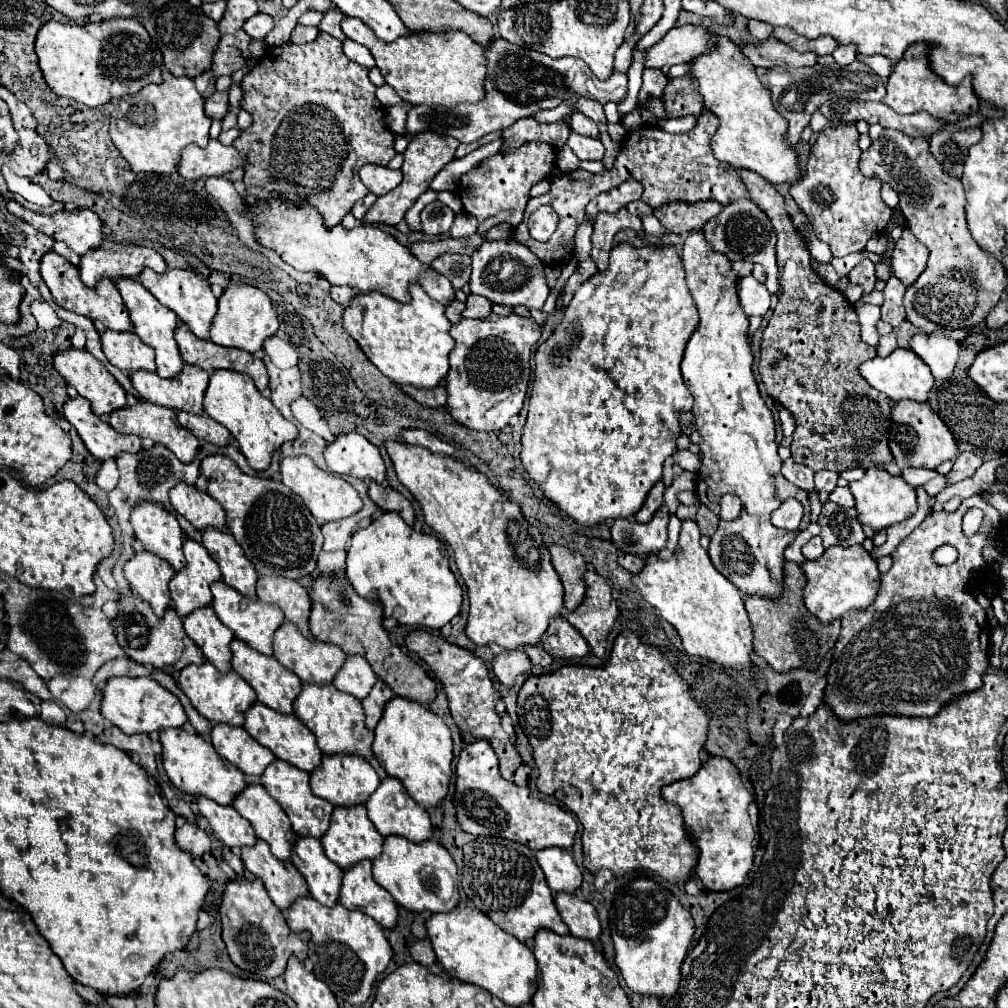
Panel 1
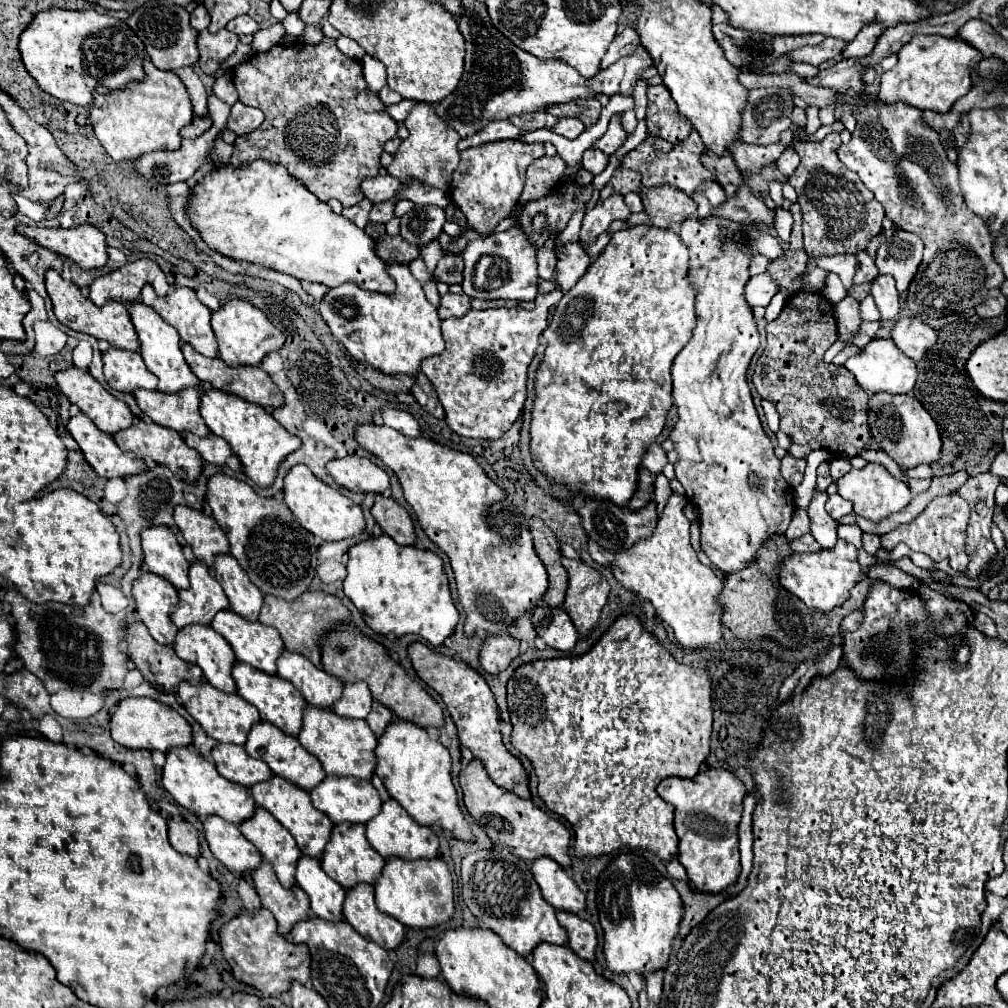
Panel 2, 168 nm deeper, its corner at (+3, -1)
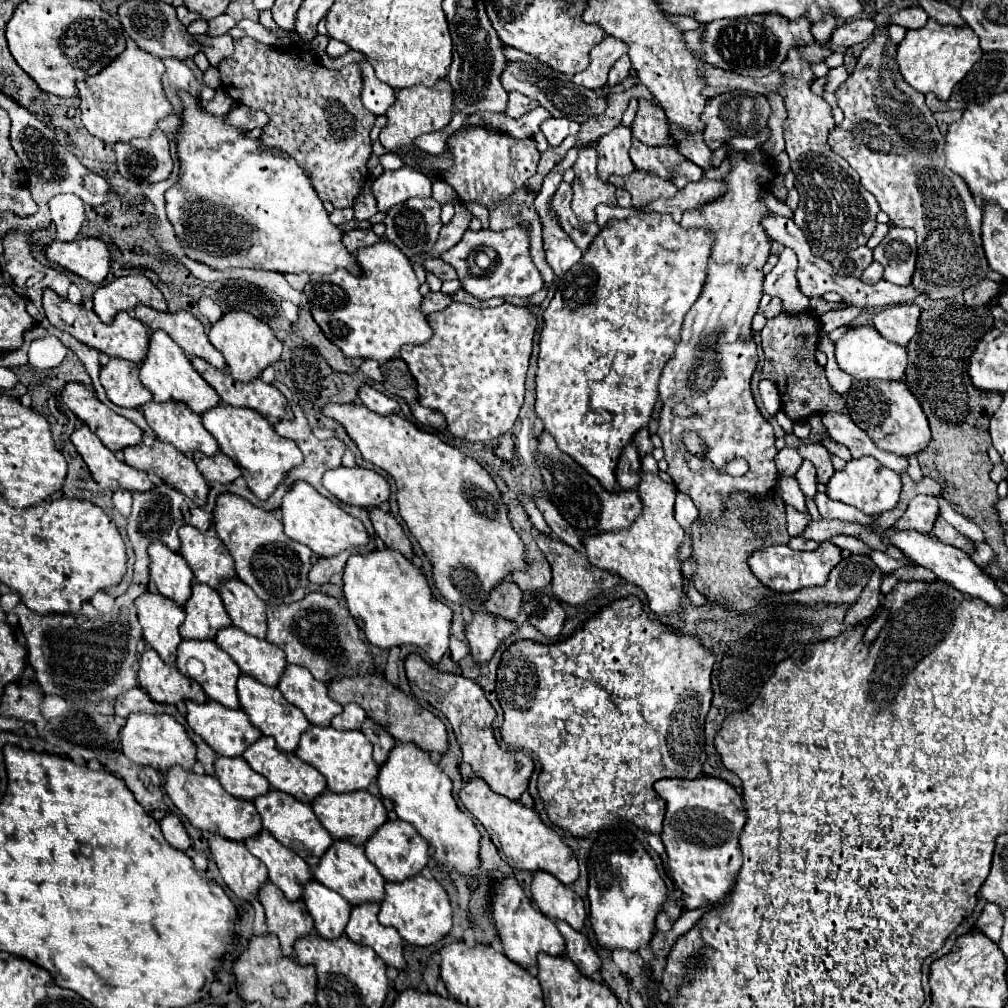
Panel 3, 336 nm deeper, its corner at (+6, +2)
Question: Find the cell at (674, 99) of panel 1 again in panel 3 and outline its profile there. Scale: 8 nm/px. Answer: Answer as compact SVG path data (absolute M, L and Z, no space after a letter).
M645 98L639 100L639 110L631 130L633 136L639 138L643 144L665 146L673 142L669 134L669 120L665 116L665 110L659 104L653 104Z

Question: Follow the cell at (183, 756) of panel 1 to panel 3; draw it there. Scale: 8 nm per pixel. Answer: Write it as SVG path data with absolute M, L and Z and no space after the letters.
M175 764L165 774L165 792L171 798L171 802L183 812L183 816L201 832L219 832L225 838L243 842L245 838L255 836L261 826L261 816L257 816L257 810L249 800L241 800L237 796L229 796L219 784L215 776L209 774L195 774L193 770L185 770L183 766Z

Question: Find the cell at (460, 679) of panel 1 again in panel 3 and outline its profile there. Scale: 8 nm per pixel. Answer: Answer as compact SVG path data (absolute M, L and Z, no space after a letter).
M415 652L407 656L405 672L413 690L417 690L419 698L427 700L431 706L441 710L451 722L455 738L463 752L463 762L471 764L473 772L481 776L491 786L493 792L507 796L511 800L519 800L519 796L525 792L529 784L529 776L533 772L533 760L525 752L509 752L499 748L491 728L491 722L495 720L495 708L487 700L483 688L475 680L469 680L465 676L453 672L439 672Z

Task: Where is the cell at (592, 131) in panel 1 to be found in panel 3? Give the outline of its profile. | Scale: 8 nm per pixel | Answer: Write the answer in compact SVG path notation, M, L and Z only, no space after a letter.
M547 118L541 122L541 132L545 134L549 146L559 146L569 134L575 134L579 130L579 124L569 118Z

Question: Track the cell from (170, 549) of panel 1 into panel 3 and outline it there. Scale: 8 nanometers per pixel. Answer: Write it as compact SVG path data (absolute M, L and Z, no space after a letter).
M163 542L149 544L149 558L151 558L151 580L155 582L157 590L175 600L179 606L191 596L191 580L193 572L185 558L179 552L173 552Z

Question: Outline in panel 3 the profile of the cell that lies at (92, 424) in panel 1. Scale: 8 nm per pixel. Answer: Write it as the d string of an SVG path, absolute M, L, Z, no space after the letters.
M85 424L75 428L75 432L71 434L71 442L89 466L95 482L103 488L125 488L129 492L143 492L153 488L153 482L147 478L147 472L131 468L129 464L119 460L117 454L111 452Z

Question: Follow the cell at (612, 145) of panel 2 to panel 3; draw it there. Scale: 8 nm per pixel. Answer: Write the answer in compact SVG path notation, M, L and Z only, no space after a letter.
M579 144L567 152L567 156L547 174L547 178L541 186L541 192L535 200L535 208L537 208L541 222L543 222L543 246L545 246L547 264L553 268L555 276L567 274L571 270L571 266L575 266L577 260L581 260L583 252L575 246L575 242L557 224L555 214L549 210L549 200L555 194L557 186L563 182L563 172L575 164L577 152L581 148L587 148L587 146L591 146L591 144Z

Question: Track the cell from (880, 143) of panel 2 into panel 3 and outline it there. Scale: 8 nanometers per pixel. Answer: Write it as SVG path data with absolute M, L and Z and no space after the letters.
M877 28L873 42L859 56L851 76L835 92L845 120L829 134L829 146L859 174L861 186L877 198L881 210L891 218L891 224L909 226L917 232L919 256L911 286L929 300L951 300L953 296L963 294L969 286L987 278L989 264L981 242L983 210L965 182L947 168L943 148L945 138L935 124L933 112L925 104L925 96L913 92L913 88L901 80L895 54L897 46L887 40L885 30Z

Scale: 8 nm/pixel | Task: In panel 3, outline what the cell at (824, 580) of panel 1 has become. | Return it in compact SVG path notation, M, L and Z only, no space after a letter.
M823 542L813 552L795 552L789 546L769 546L753 552L753 558L749 558L749 566L753 568L753 574L757 574L759 580L763 580L765 586L773 588L775 592L791 594L803 588L823 586L829 580L831 570L841 562L841 558L841 548L833 542Z

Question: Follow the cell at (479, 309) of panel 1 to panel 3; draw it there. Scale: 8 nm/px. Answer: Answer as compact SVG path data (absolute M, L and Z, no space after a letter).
M429 292L425 298L423 298L423 312L427 314L433 314L437 310L443 310L447 308L449 304L453 302L453 298L445 292Z

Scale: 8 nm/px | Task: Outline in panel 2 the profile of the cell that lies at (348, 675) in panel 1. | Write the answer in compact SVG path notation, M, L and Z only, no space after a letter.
M358 681L344 685L344 693L340 701L334 705L334 713L348 719L366 719L370 707L372 707L370 689L364 681Z

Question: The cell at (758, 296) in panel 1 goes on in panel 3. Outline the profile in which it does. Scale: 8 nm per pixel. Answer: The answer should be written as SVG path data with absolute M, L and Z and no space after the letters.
M783 248L777 266L765 276L763 292L769 296L779 296L787 312L801 314L809 310L809 300L801 296L797 288L795 270L797 270L797 254L791 248Z

